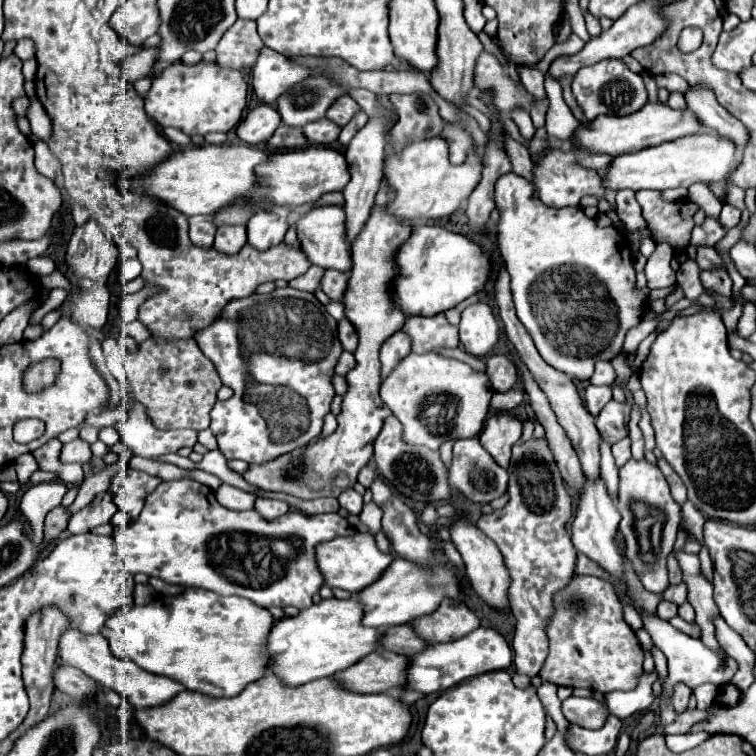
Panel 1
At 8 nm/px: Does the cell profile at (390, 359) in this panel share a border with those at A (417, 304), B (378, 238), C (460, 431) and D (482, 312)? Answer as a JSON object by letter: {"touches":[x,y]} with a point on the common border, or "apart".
{"A":"apart","B":{"touches":[379,352]},"C":{"touches":[396,366]},"D":"apart"}

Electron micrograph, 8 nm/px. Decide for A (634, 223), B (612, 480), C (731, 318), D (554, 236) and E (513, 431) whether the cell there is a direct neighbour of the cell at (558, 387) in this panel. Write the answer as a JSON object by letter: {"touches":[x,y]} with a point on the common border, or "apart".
{"A":"apart","B":{"touches":[599,459]},"C":"apart","D":{"touches":[527,331]},"E":"apart"}

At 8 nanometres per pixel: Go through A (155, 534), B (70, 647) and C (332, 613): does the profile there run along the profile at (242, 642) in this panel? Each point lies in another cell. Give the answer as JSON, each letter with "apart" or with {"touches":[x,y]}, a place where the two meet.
{"A":{"touches":[228,595]},"B":{"touches":[139,665]},"C":{"touches":[266,644]}}

